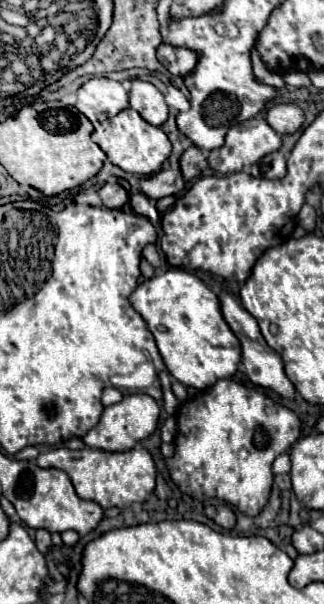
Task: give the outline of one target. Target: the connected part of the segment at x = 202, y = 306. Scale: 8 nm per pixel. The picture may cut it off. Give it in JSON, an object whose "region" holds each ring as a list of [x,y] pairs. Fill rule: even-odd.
{"region":[[[171,267],[165,273],[143,281],[131,293],[129,301],[153,333],[167,371],[185,387],[207,389],[215,381],[231,377],[237,371],[241,345],[221,315],[217,295],[195,275]]]}

